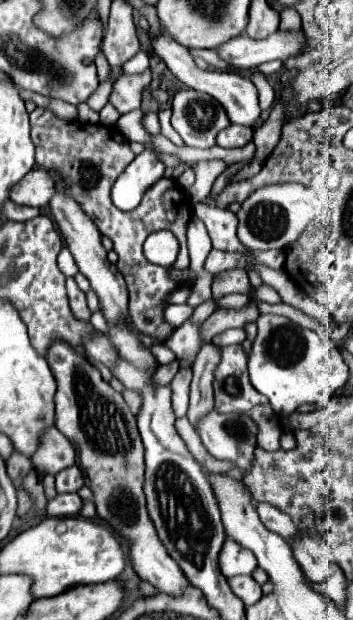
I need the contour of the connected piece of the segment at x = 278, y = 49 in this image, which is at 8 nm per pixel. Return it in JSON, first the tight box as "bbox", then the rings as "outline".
{"bbox":[216,31,304,71],"outline":[[[276,31],[272,37],[264,41],[252,41],[246,35],[234,37],[232,41],[222,43],[216,51],[222,61],[230,65],[230,69],[250,71],[258,65],[272,61],[272,59],[290,59],[294,57],[304,45],[304,35],[296,31]]]}

